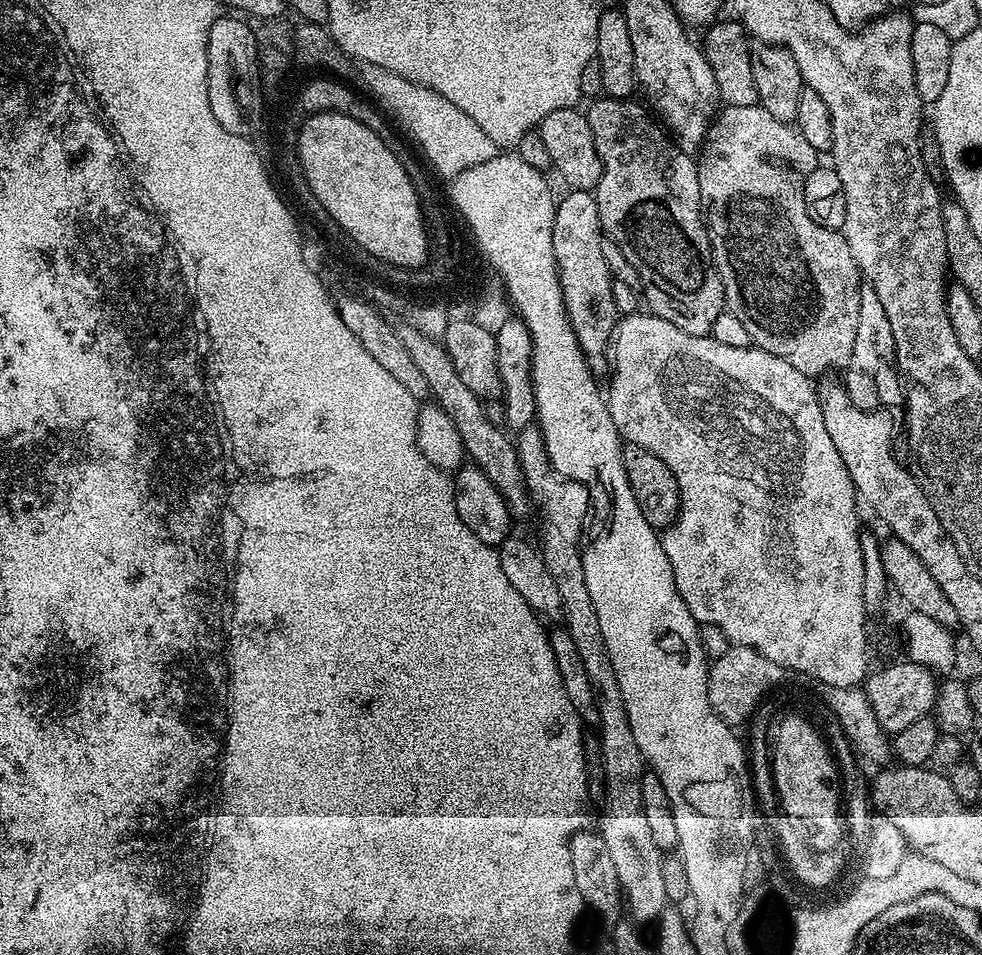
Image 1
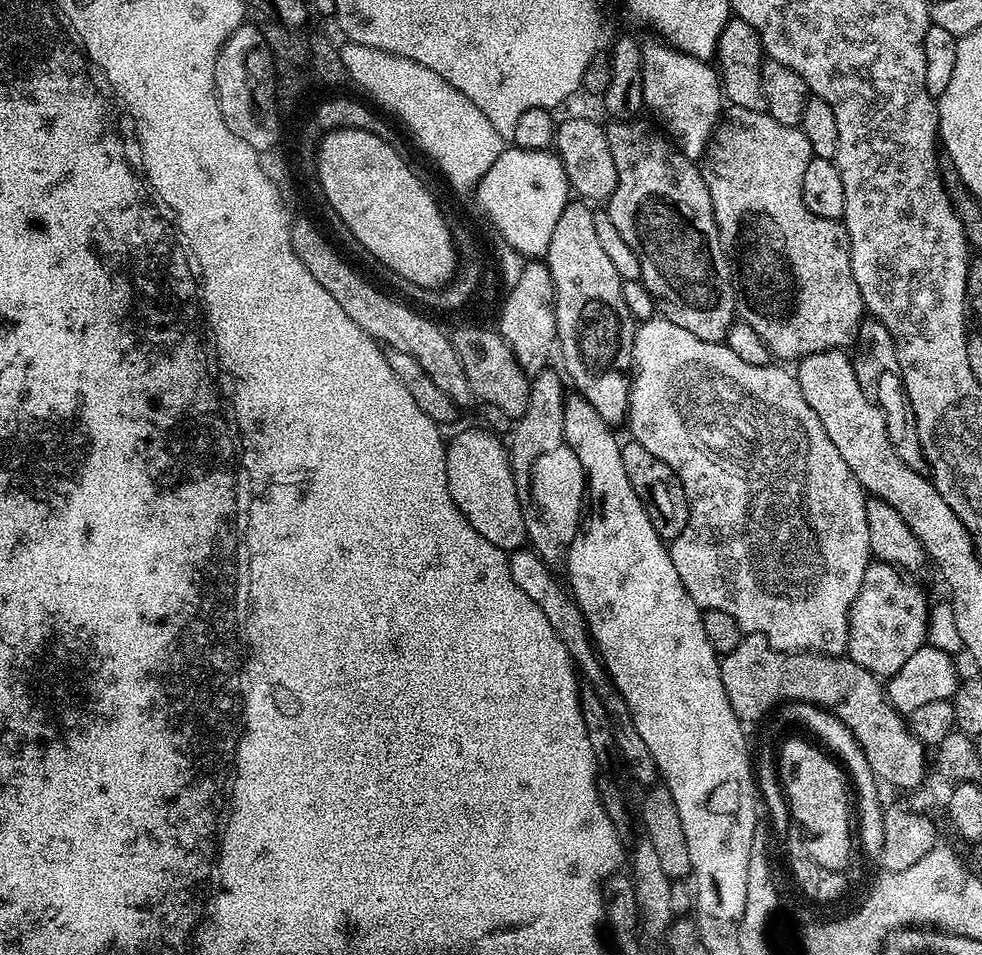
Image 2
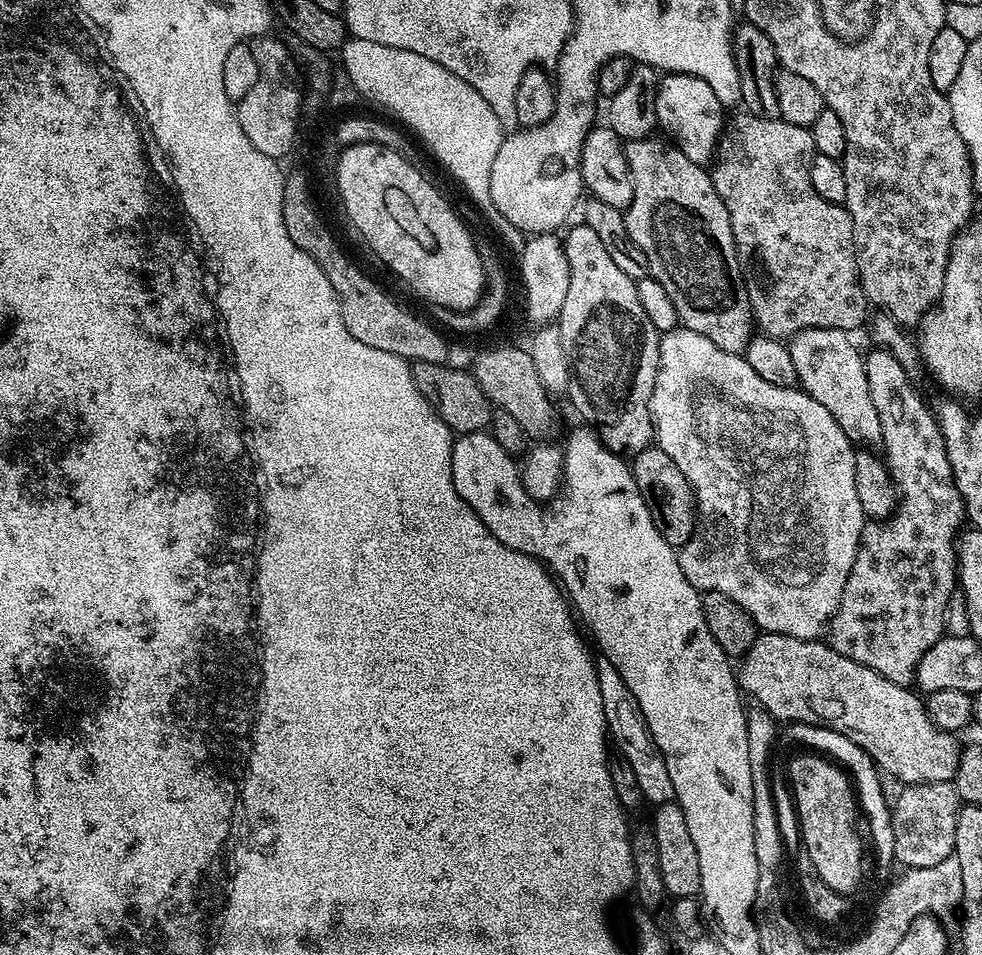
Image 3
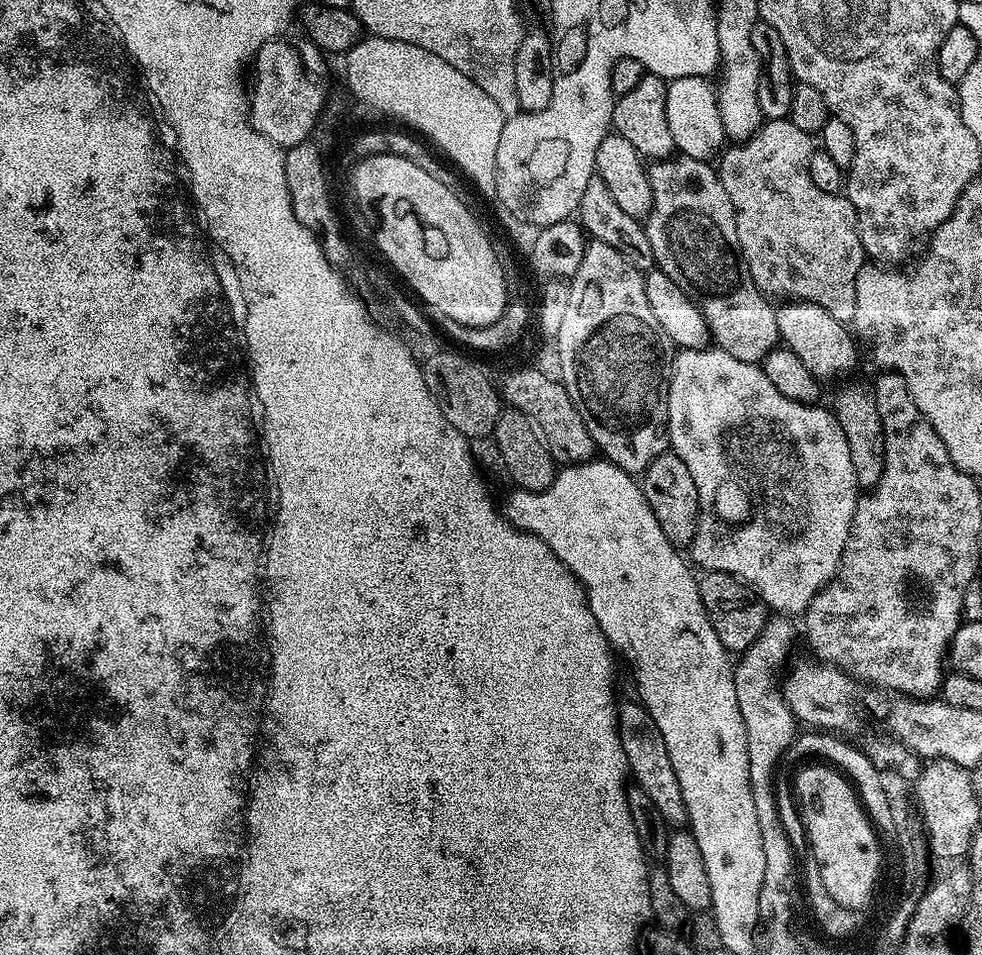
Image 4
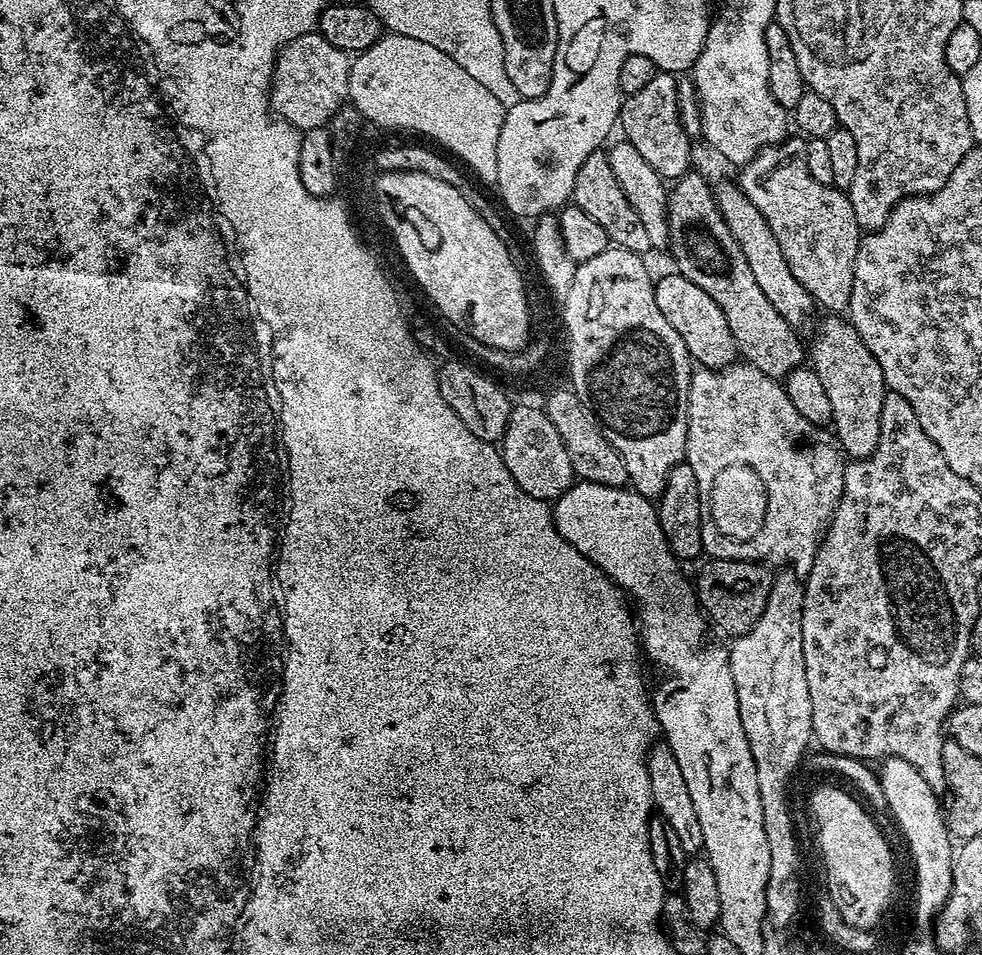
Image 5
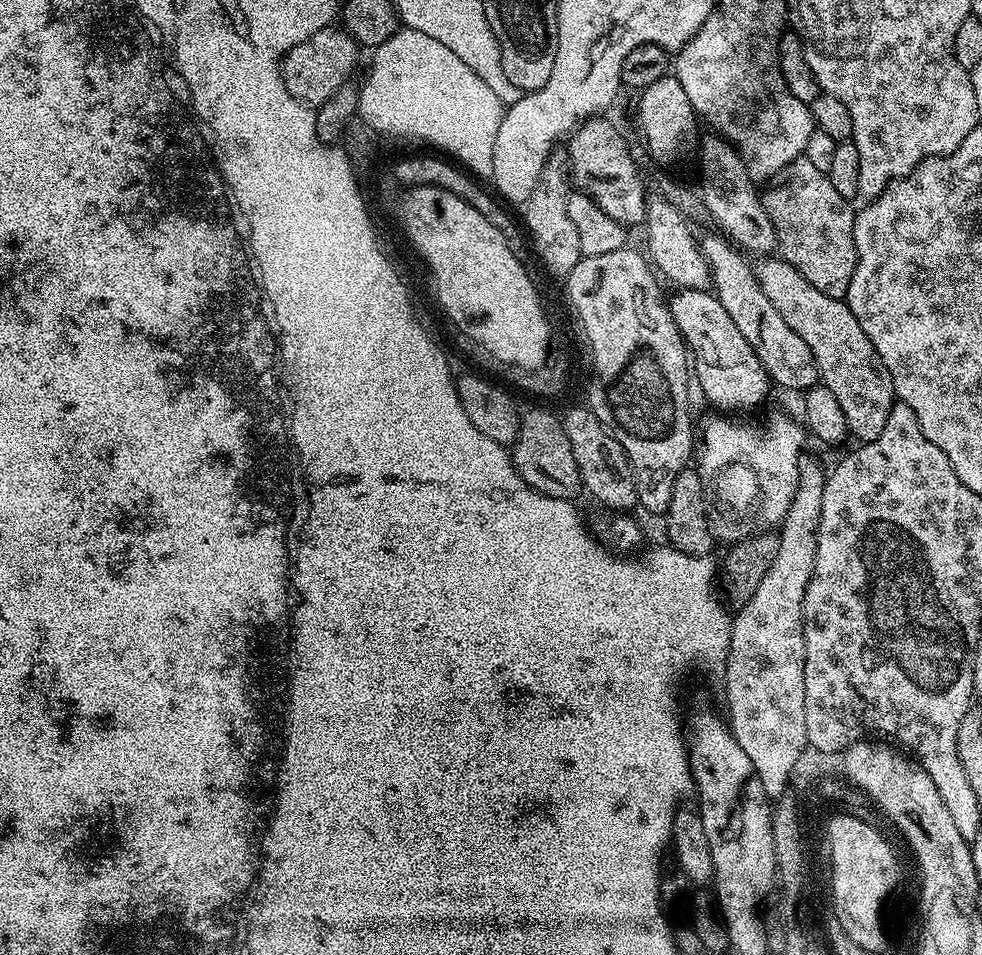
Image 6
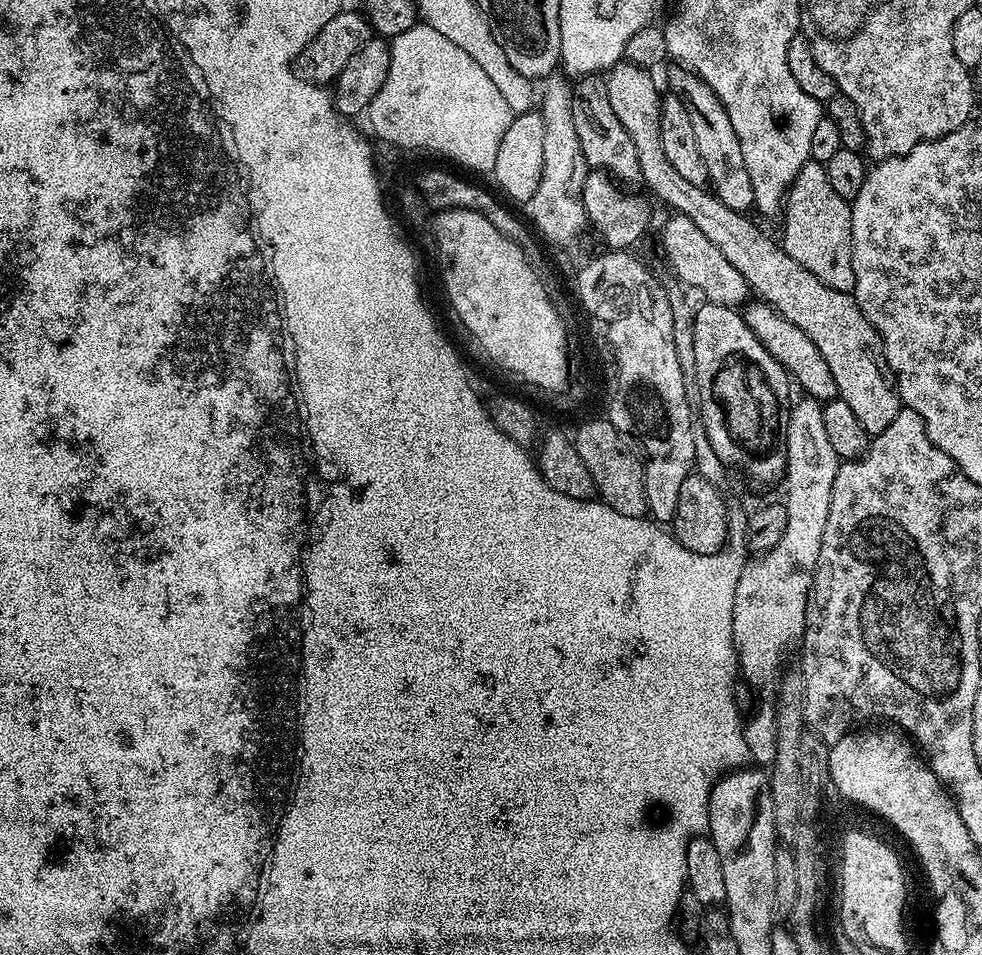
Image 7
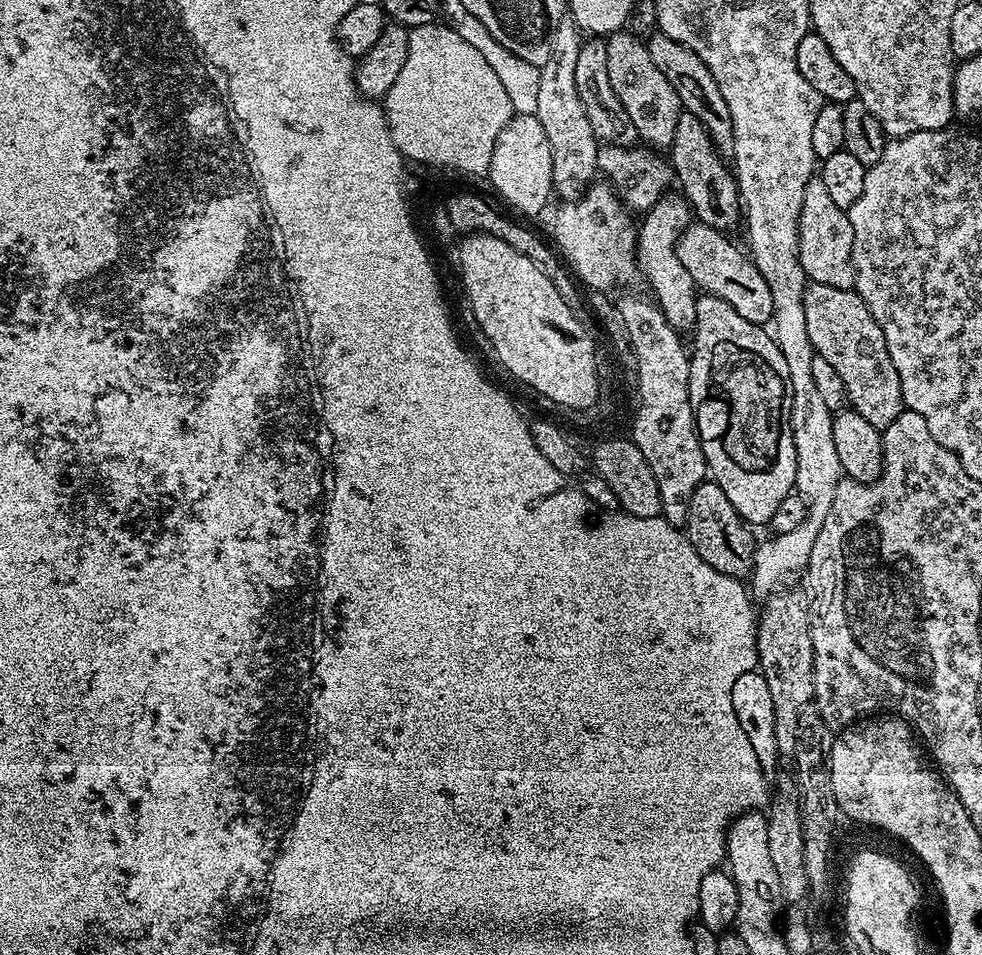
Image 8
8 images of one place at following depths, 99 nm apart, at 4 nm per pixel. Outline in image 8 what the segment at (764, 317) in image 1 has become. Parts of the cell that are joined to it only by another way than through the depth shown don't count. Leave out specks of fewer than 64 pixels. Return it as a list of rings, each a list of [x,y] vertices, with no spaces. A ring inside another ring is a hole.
[[[813,178],[806,186],[806,194],[802,194],[802,214],[800,215],[800,261],[805,276],[814,284],[855,289],[853,246],[854,226],[850,226],[847,211],[830,199],[825,184],[819,178]]]

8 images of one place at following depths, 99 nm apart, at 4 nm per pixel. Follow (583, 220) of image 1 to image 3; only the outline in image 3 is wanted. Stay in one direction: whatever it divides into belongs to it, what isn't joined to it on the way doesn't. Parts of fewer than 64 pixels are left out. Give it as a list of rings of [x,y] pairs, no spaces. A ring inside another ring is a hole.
[[[574,224],[562,236],[570,262],[570,290],[566,290],[566,302],[562,302],[558,317],[569,362],[566,396],[572,399],[583,423],[596,427],[595,435],[611,452],[631,458],[654,440],[650,402],[660,365],[661,333],[638,302],[636,281],[622,274],[611,252],[598,242],[598,234],[588,224]]]

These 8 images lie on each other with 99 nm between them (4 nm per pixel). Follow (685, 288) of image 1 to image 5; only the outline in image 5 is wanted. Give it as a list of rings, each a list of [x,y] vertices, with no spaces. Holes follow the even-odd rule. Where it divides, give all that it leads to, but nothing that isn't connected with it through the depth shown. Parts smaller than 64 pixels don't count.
[[[696,170],[689,171],[687,176],[681,176],[679,180],[671,185],[668,194],[668,248],[672,252],[672,260],[675,271],[681,276],[690,278],[690,282],[694,282],[694,286],[702,286],[702,290],[706,290],[706,294],[710,294],[710,298],[714,298],[714,302],[718,302],[718,307],[722,309],[722,314],[726,314],[726,326],[730,326],[730,334],[736,343],[736,351],[742,357],[743,363],[752,364],[758,370],[762,370],[762,374],[766,374],[771,380],[783,381],[796,368],[801,367],[806,360],[806,344],[800,341],[800,336],[793,325],[786,322],[786,318],[782,318],[782,314],[778,314],[778,310],[774,310],[774,306],[770,306],[770,298],[766,298],[766,294],[762,294],[762,289],[758,287],[758,282],[754,282],[754,273],[750,270],[750,265],[746,263],[746,254],[742,254],[742,250],[738,246],[738,242],[734,242],[734,234],[730,234],[730,228],[726,226],[726,222],[722,218],[722,214],[718,210],[718,202],[713,185],[707,184],[702,177],[696,173]]]

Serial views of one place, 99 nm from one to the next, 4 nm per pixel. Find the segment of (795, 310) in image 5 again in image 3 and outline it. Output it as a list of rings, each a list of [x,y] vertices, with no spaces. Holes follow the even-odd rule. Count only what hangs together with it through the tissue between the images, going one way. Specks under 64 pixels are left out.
[[[807,328],[795,332],[787,341],[794,370],[798,370],[798,384],[814,402],[822,402],[830,410],[834,422],[842,426],[842,434],[856,446],[876,446],[881,443],[882,426],[874,401],[870,399],[870,386],[866,386],[864,356],[856,349],[853,337],[837,328]]]

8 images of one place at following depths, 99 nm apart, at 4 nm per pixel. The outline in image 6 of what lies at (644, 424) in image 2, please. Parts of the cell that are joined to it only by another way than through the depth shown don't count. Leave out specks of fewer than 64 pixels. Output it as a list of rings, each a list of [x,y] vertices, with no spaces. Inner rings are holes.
[[[712,414],[708,421],[704,424],[704,437],[699,437],[698,440],[698,460],[700,456],[700,464],[698,463],[698,471],[702,482],[704,483],[704,495],[708,502],[710,509],[710,520],[714,525],[714,532],[717,537],[729,536],[729,541],[735,542],[743,539],[744,537],[750,537],[755,533],[766,532],[775,529],[777,526],[784,523],[784,516],[787,515],[790,510],[790,506],[794,502],[794,494],[798,490],[800,485],[800,465],[802,463],[802,455],[800,451],[804,448],[804,436],[806,432],[799,423],[795,424],[788,416],[772,416],[765,424],[735,424],[735,419],[729,418],[724,414]]]

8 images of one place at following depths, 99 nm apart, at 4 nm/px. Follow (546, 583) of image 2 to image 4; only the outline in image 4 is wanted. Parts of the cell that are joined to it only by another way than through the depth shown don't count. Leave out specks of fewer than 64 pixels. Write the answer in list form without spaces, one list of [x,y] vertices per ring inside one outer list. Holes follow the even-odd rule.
[[[621,699],[616,709],[620,741],[622,750],[628,759],[628,771],[631,779],[640,785],[647,797],[658,806],[660,815],[669,825],[687,825],[688,811],[682,798],[682,786],[678,786],[678,774],[674,774],[674,766],[670,766],[670,754],[666,754],[666,742],[662,738],[658,726],[654,726],[654,718],[650,718],[644,705],[635,699],[632,700]]]

